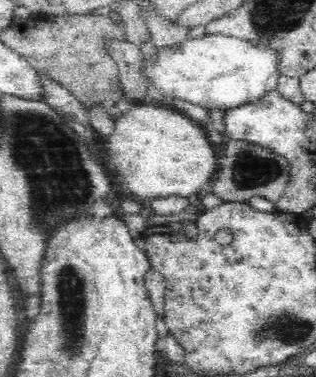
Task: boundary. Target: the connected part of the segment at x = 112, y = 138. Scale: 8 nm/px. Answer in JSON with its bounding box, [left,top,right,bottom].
[104,104,217,203]

